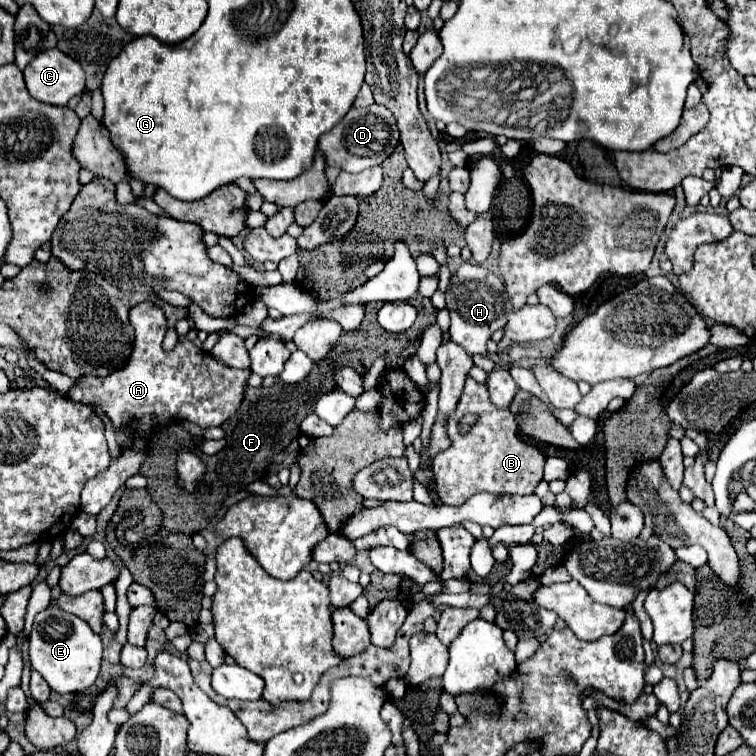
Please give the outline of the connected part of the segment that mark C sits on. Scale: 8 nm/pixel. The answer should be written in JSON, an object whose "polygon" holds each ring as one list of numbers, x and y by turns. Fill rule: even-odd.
{"polygon":[[50,48,34,56,24,68,24,82,32,98,66,106,72,96,84,92,84,70,58,48]]}

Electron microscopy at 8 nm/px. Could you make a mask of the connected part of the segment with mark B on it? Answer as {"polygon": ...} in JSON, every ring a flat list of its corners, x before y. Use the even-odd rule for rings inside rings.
{"polygon":[[468,376,462,400,458,402,458,412,450,416,448,424,452,444,446,452,440,452,434,458,440,500,448,506,462,506,470,496,482,490,494,494,534,494,534,488,543,480,546,457,534,446,526,444,518,434,520,430,514,416,508,410,494,408,488,398,488,388],[464,414,476,414,478,420,466,434,460,434,460,418]]}

